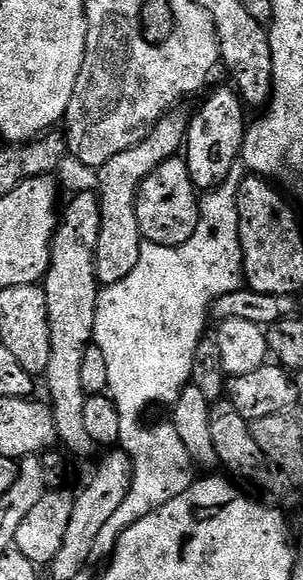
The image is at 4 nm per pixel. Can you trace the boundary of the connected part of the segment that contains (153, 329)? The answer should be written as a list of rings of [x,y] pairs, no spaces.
[[[237,164],[229,168],[229,176],[225,176],[222,186],[216,192],[207,192],[199,201],[199,227],[185,244],[174,248],[147,248],[137,260],[137,268],[129,272],[117,284],[100,289],[99,303],[95,313],[94,345],[101,348],[105,356],[105,364],[109,364],[109,396],[117,404],[117,416],[121,416],[121,436],[118,445],[123,453],[131,457],[133,467],[133,488],[121,500],[121,508],[109,516],[102,526],[101,532],[93,540],[90,561],[102,563],[110,559],[115,550],[117,540],[137,520],[149,516],[149,512],[159,509],[167,503],[168,498],[181,496],[185,488],[193,481],[193,463],[189,452],[185,452],[185,444],[181,444],[181,436],[171,427],[170,421],[163,420],[156,426],[150,426],[143,417],[147,414],[151,402],[163,402],[179,397],[184,386],[188,385],[193,372],[193,355],[199,343],[205,337],[211,302],[217,296],[225,296],[225,292],[233,292],[244,285],[243,253],[239,247],[239,217],[237,216],[237,192],[244,178],[248,177],[248,167]]]

